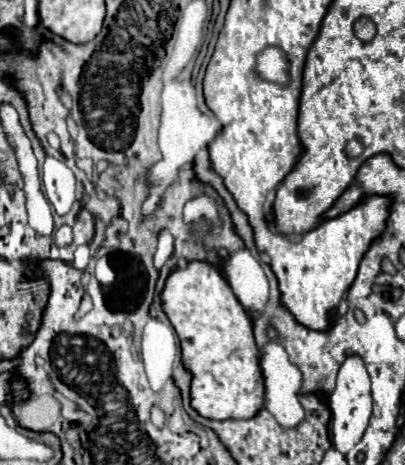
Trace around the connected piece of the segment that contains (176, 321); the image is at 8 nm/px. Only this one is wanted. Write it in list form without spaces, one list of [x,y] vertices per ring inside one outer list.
[[[189,262],[185,270],[175,270],[165,282],[165,290],[161,294],[163,310],[169,316],[173,328],[179,334],[181,350],[185,366],[193,372],[191,382],[191,404],[193,408],[213,420],[227,420],[227,418],[253,418],[263,406],[263,372],[259,368],[259,350],[253,338],[253,322],[233,290],[229,288],[227,280],[223,278],[219,268],[209,266],[207,262]]]

